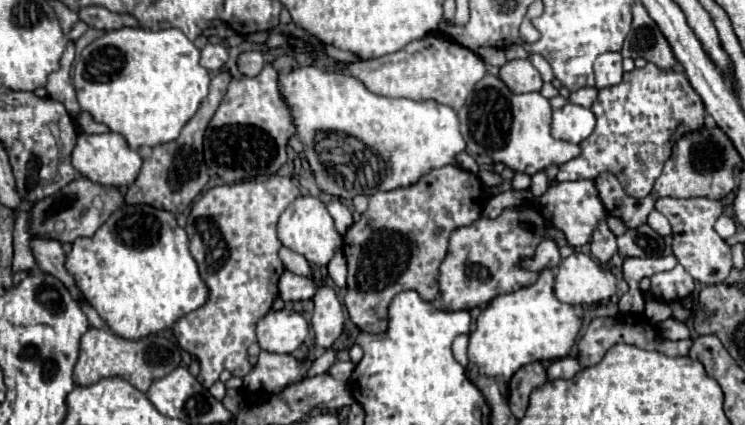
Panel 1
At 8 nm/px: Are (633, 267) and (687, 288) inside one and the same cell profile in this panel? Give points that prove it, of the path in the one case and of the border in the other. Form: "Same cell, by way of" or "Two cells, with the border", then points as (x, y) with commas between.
Two cells, with the border (650, 278), (654, 274), (657, 274), (658, 272), (672, 270), (672, 268), (674, 268), (674, 266), (676, 266), (676, 264), (679, 263)

